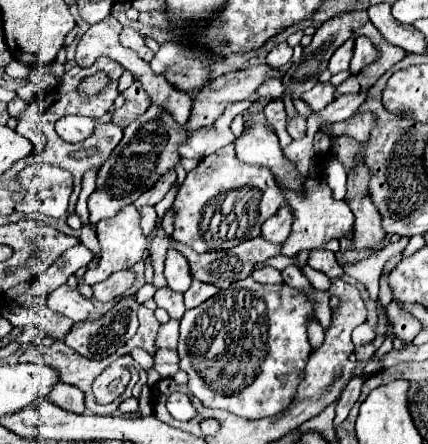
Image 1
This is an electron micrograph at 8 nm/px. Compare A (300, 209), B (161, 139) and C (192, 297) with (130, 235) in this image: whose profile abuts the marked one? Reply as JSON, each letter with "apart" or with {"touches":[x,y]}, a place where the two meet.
{"A":"apart","B":{"touches":[115,214]},"C":"apart"}

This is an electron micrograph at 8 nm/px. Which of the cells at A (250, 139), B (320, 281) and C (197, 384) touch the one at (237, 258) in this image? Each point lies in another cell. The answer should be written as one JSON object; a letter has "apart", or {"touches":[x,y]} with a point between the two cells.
{"A":"apart","B":"apart","C":{"touches":[235,282]}}

